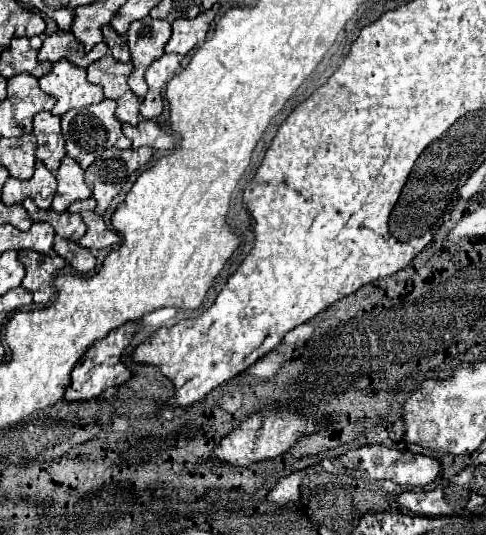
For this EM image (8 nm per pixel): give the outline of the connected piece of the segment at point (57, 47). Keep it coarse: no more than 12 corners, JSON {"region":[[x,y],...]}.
{"region":[[71,31],[45,37],[41,61],[69,59],[87,67],[107,53],[105,43],[83,51]]}

